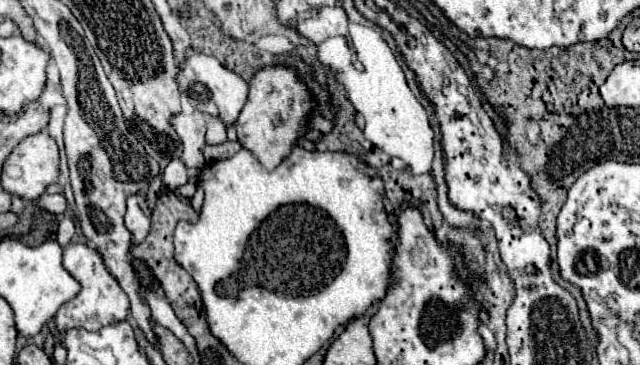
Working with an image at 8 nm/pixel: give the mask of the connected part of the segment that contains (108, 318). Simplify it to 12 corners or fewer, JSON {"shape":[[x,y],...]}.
{"shape":[[64,247],[82,285],[56,313],[58,333],[124,321],[128,297],[96,249]]}

